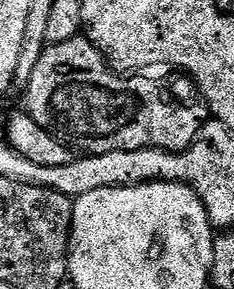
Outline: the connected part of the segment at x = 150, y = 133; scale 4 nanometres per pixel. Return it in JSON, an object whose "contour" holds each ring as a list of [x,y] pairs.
{"contour":[[[77,36],[45,47],[22,96],[28,105],[25,106],[26,112],[34,124],[42,124],[50,136],[65,142],[73,151],[86,155],[119,150],[130,152],[138,148],[185,150],[210,118],[207,105],[195,93],[192,94],[152,94],[144,76],[125,76],[113,70],[87,37]]]}

